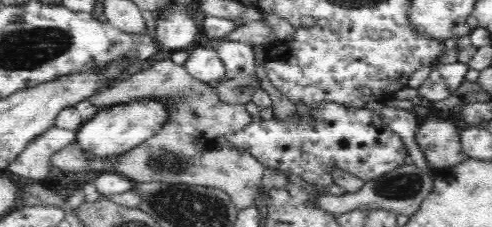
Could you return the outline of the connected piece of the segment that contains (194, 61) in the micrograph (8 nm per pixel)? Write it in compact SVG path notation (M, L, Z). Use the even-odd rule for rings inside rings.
M201 46L193 49L184 67L194 79L209 86L216 85L231 76L219 58L217 50L207 50Z

